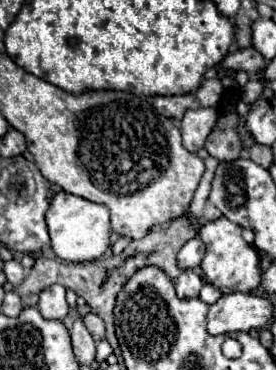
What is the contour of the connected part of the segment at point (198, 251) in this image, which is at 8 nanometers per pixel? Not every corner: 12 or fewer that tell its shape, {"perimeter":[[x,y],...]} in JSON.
{"perimeter":[[199,238],[185,242],[177,254],[181,270],[195,268],[205,256]]}

